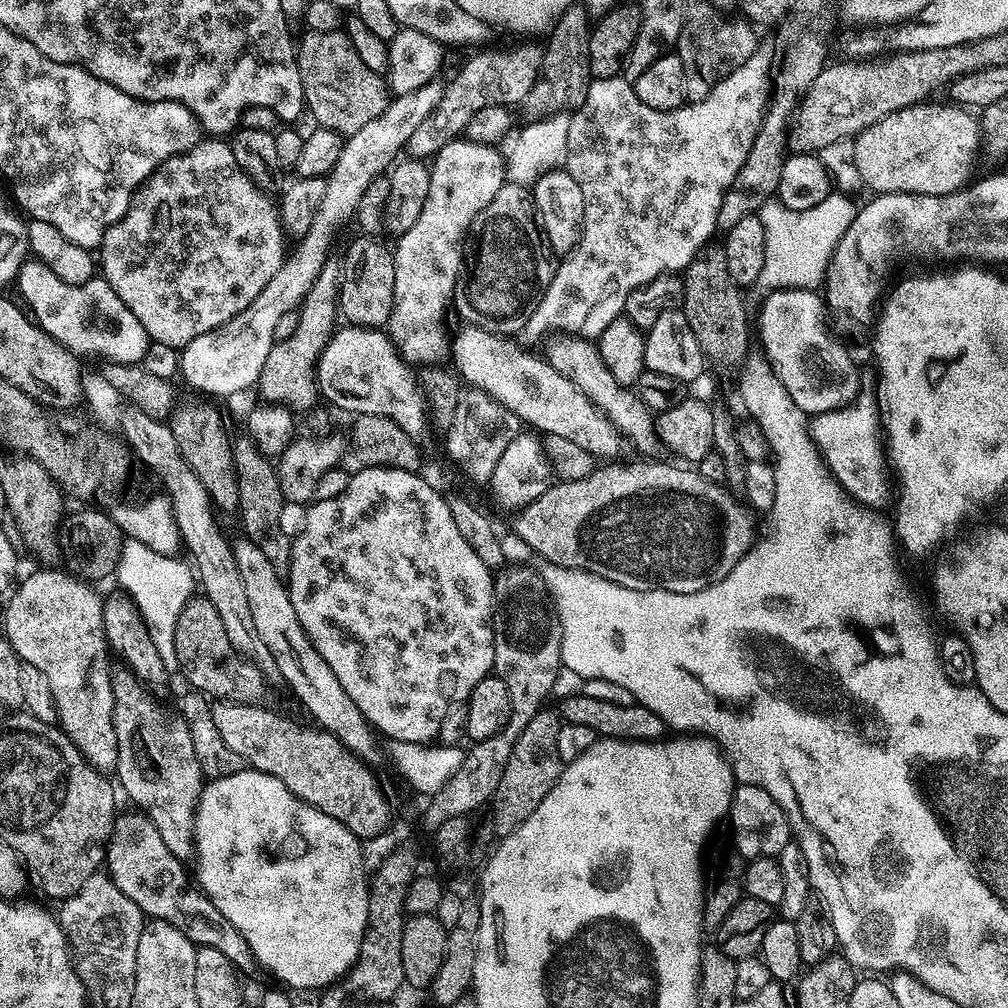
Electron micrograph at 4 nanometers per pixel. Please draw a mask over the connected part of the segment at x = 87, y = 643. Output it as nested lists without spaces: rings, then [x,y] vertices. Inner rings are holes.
[[[60,570],[40,571],[44,572],[32,572],[21,584],[19,581],[14,591],[7,597],[9,600],[4,608],[2,634],[8,639],[10,646],[14,646],[21,661],[38,667],[46,674],[46,679],[50,682],[50,693],[53,695],[53,706],[56,708],[60,731],[68,735],[70,742],[78,746],[80,753],[97,770],[105,774],[115,773],[118,762],[118,734],[114,734],[112,717],[113,669],[108,668],[110,649],[104,633],[104,602],[101,593],[96,593],[91,583],[67,571],[66,573],[56,572]]]

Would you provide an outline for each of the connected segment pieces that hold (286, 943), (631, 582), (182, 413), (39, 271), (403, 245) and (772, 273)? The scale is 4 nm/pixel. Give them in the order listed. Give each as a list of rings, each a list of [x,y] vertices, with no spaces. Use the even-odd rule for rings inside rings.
[[[245,767],[243,772],[218,776],[209,779],[200,789],[200,800],[196,803],[196,838],[194,841],[194,876],[198,881],[198,887],[202,889],[226,914],[226,918],[243,934],[245,940],[256,953],[257,963],[262,967],[270,968],[278,977],[284,978],[292,988],[316,988],[323,990],[341,978],[347,976],[352,965],[359,958],[359,950],[363,944],[368,926],[368,890],[369,873],[364,873],[366,861],[363,858],[361,837],[355,836],[338,818],[330,818],[330,814],[322,814],[313,804],[307,804],[305,800],[299,800],[297,796],[287,788],[278,778],[274,778],[265,772],[257,772],[256,769]]]
[[[608,462],[605,466],[597,466],[586,478],[577,480],[565,480],[553,483],[547,490],[540,495],[537,500],[530,502],[526,507],[520,509],[515,517],[515,535],[524,539],[525,545],[529,549],[533,548],[541,557],[541,561],[549,564],[557,564],[563,568],[580,568],[590,574],[598,574],[615,584],[621,584],[627,588],[663,588],[666,592],[677,592],[678,594],[690,594],[700,592],[708,588],[711,584],[717,584],[734,566],[739,562],[758,539],[756,533],[756,520],[753,509],[749,507],[743,499],[735,500],[733,493],[729,491],[723,483],[708,481],[699,475],[696,470],[688,466],[676,464],[652,464],[656,462],[644,462],[648,464],[616,464],[620,462]]]
[[[207,399],[192,400],[175,409],[170,416],[170,427],[174,434],[174,442],[178,442],[178,450],[184,461],[198,474],[202,486],[206,486],[213,501],[236,500],[240,496],[240,488],[236,485],[236,464],[232,461],[232,444],[228,441],[228,432],[224,429],[224,420],[220,412]]]
[[[28,258],[20,266],[19,284],[24,295],[23,303],[35,323],[76,356],[105,356],[103,359],[113,364],[133,366],[143,361],[150,343],[146,330],[104,279],[93,278],[85,284],[67,284],[41,260]]]
[[[457,138],[436,152],[434,163],[422,214],[394,244],[394,306],[386,331],[400,357],[412,366],[440,364],[449,355],[450,332],[448,336],[444,315],[460,276],[464,239],[468,227],[477,223],[480,212],[506,182],[504,156],[491,144]]]
[[[833,190],[826,198],[822,198],[822,202],[818,202],[818,206],[810,206],[810,210],[790,210],[779,198],[767,200],[758,213],[762,222],[762,230],[766,230],[766,256],[762,258],[759,287],[764,287],[764,290],[819,289],[825,283],[828,275],[828,263],[832,261],[837,242],[842,238],[842,234],[846,234],[850,222],[854,222],[857,207],[857,201],[851,195],[844,195],[837,190]]]

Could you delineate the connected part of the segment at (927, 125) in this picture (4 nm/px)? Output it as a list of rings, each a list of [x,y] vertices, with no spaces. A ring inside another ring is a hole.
[[[923,102],[900,109],[874,122],[854,137],[854,163],[858,166],[865,189],[873,188],[871,191],[876,194],[909,192],[945,196],[951,192],[959,192],[969,183],[968,175],[972,172],[972,163],[978,160],[978,149],[981,147],[977,117],[971,116],[973,113],[967,107],[957,106],[952,102],[932,103]]]

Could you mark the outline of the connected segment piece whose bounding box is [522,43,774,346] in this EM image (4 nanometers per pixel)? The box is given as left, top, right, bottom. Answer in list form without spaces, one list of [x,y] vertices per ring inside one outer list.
[[[761,43],[754,50],[754,54],[750,54],[750,58],[746,58],[746,62],[742,62],[742,66],[738,66],[738,70],[734,70],[727,76],[726,78],[722,78],[722,82],[718,82],[714,86],[714,90],[710,90],[710,94],[706,94],[705,96],[693,99],[691,102],[685,103],[682,108],[675,108],[674,110],[666,110],[663,112],[662,110],[650,110],[650,106],[646,106],[646,102],[642,102],[638,98],[638,94],[636,93],[636,89],[634,87],[633,81],[625,78],[623,75],[616,75],[614,77],[609,78],[609,80],[595,80],[591,81],[589,89],[586,90],[586,98],[585,101],[582,102],[580,108],[573,111],[570,116],[570,130],[568,131],[568,137],[566,138],[566,154],[564,155],[564,163],[563,167],[572,175],[574,178],[574,182],[578,182],[578,186],[582,189],[582,198],[584,199],[584,222],[580,230],[580,240],[576,244],[576,249],[573,252],[568,253],[567,256],[563,257],[557,263],[556,273],[554,274],[554,278],[550,282],[550,286],[546,290],[546,294],[542,298],[542,302],[538,306],[538,310],[534,310],[534,314],[530,314],[530,318],[526,322],[526,326],[524,327],[524,331],[522,333],[522,339],[525,340],[525,345],[534,346],[530,344],[536,344],[540,339],[543,338],[547,332],[555,333],[557,330],[563,330],[567,335],[570,336],[583,336],[584,339],[595,341],[599,338],[600,335],[606,330],[606,326],[610,326],[610,322],[614,322],[615,320],[621,319],[622,313],[625,311],[626,305],[628,303],[629,296],[632,295],[633,292],[636,291],[637,288],[642,288],[644,285],[649,284],[651,280],[654,278],[658,278],[659,276],[663,276],[665,274],[680,274],[683,273],[684,269],[691,262],[693,257],[697,256],[700,253],[701,249],[704,248],[705,245],[709,243],[710,236],[714,235],[716,232],[716,227],[721,223],[718,218],[718,210],[722,206],[722,198],[724,197],[724,193],[728,191],[729,188],[732,187],[732,183],[734,182],[734,178],[738,174],[738,170],[742,166],[742,162],[746,162],[746,154],[750,154],[750,146],[754,146],[754,138],[758,134],[758,130],[760,129],[760,123],[764,121],[764,113],[770,103],[770,89],[774,84],[774,60],[772,64],[772,48],[768,44]]]

